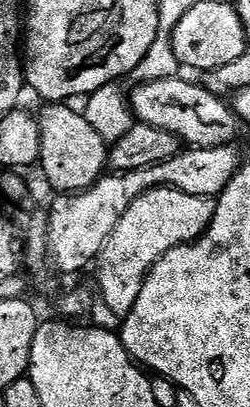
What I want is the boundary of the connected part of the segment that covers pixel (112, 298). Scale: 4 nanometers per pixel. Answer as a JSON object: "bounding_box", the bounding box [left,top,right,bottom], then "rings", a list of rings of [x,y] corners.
{"bounding_box":[97,188,215,318],"rings":[[[154,188],[135,199],[133,206],[129,206],[129,210],[121,218],[117,230],[113,230],[109,242],[99,254],[97,269],[99,268],[99,288],[103,291],[104,306],[113,315],[119,316],[118,318],[127,317],[135,308],[143,284],[147,281],[147,276],[153,270],[156,262],[165,258],[165,254],[169,254],[175,248],[179,248],[183,244],[193,244],[204,235],[215,216],[215,205],[214,199],[185,194],[176,188]]]}

